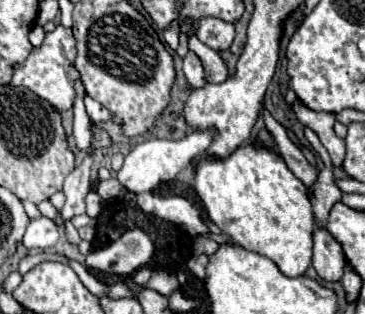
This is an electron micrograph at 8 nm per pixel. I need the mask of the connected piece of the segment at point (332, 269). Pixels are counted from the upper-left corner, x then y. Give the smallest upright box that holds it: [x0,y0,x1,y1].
[313,227,345,281]

